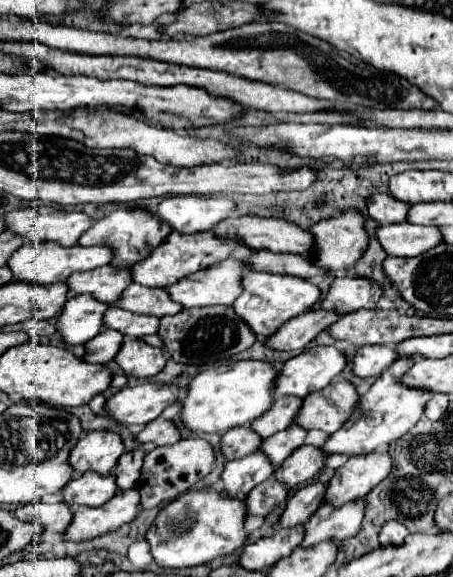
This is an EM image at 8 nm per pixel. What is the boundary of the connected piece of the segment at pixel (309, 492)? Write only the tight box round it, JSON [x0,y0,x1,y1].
[278,482,326,528]

